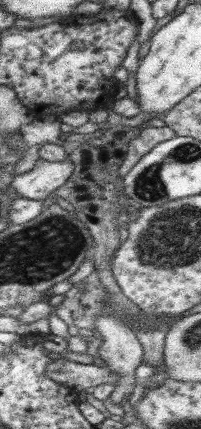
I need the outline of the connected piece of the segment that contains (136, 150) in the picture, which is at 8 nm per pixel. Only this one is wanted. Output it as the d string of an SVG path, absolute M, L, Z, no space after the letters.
M166 125L164 127L146 127L141 130L139 136L129 141L127 156L119 168L120 179L124 178L141 157L151 151L157 144L174 137L177 137L176 132Z

